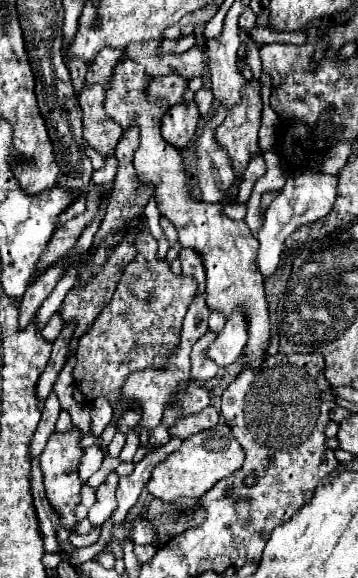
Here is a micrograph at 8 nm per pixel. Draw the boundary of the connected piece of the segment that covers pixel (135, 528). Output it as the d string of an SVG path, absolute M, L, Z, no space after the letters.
M142 517L132 519L132 541L138 545L146 545L146 543L154 545L156 543L156 533L146 519L142 519Z

